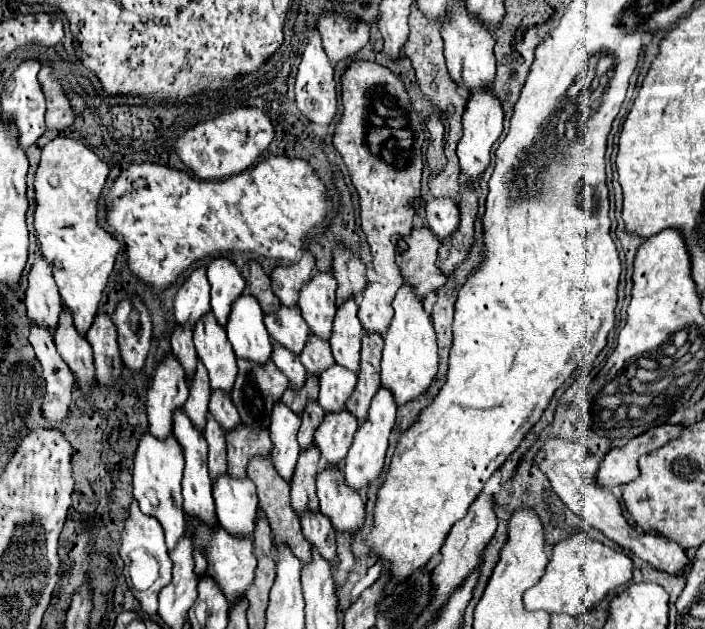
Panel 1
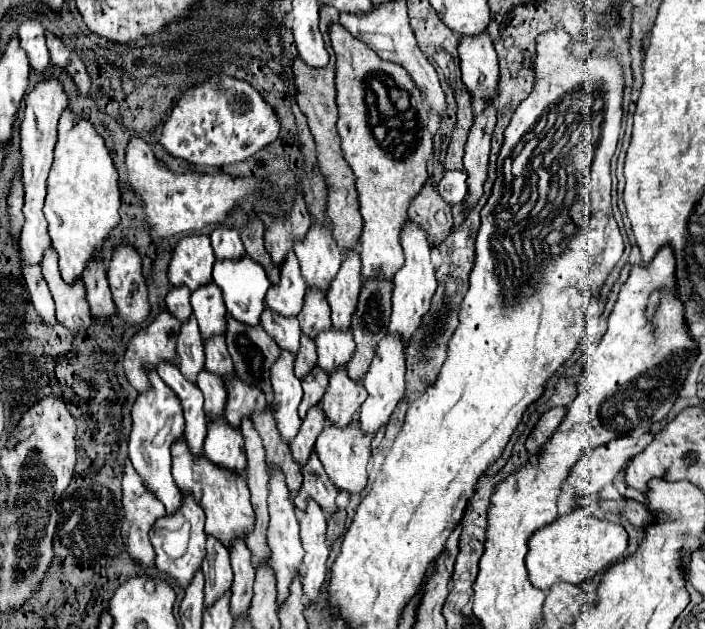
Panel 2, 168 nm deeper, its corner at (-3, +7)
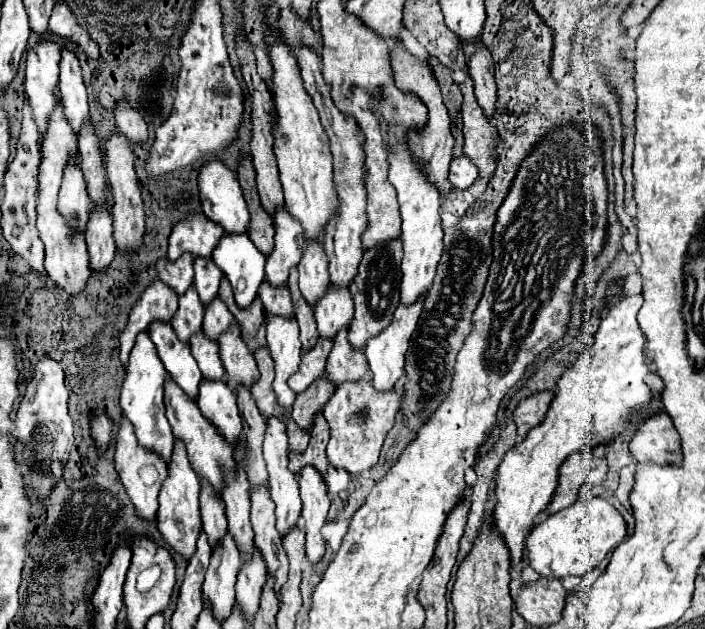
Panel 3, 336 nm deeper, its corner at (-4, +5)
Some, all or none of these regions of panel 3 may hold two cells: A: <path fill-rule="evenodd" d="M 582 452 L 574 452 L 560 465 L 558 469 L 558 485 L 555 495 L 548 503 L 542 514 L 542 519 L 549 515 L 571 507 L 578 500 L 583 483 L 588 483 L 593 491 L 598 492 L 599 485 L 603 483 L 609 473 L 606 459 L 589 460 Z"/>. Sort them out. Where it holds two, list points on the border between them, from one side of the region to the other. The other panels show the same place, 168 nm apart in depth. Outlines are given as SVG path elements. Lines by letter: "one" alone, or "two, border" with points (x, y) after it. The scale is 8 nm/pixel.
A: one

